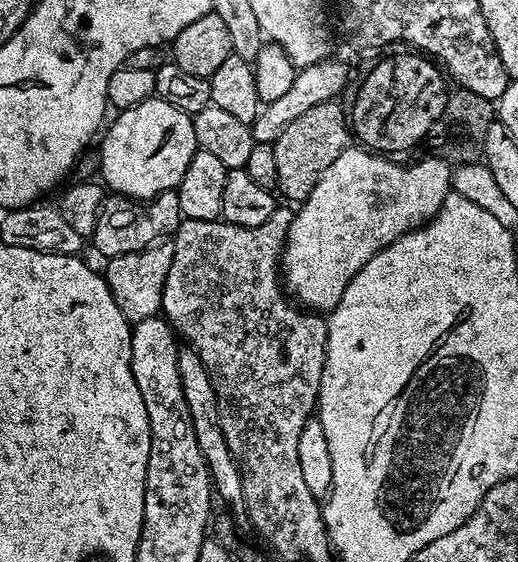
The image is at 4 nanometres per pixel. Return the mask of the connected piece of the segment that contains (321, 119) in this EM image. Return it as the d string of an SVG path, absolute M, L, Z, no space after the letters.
M336 101L319 103L306 109L302 117L294 117L294 121L290 121L286 129L282 129L282 133L272 144L278 168L276 186L281 196L284 194L286 198L293 199L288 200L293 204L299 205L308 199L322 173L326 173L326 169L330 169L330 165L338 161L343 151L349 150L350 123L345 108L343 111L338 104Z

